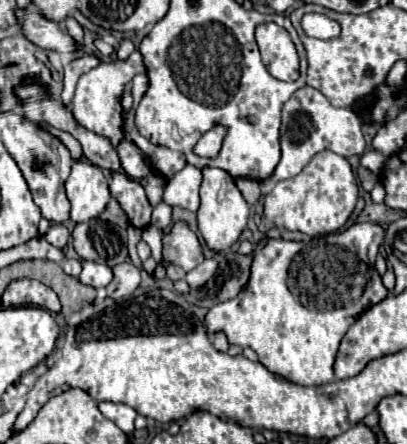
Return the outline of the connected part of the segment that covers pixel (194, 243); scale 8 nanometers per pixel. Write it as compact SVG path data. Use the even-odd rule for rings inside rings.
M176 221L170 233L162 235L162 257L168 263L180 265L184 271L194 269L204 261L204 249L196 233L190 233L184 221Z

